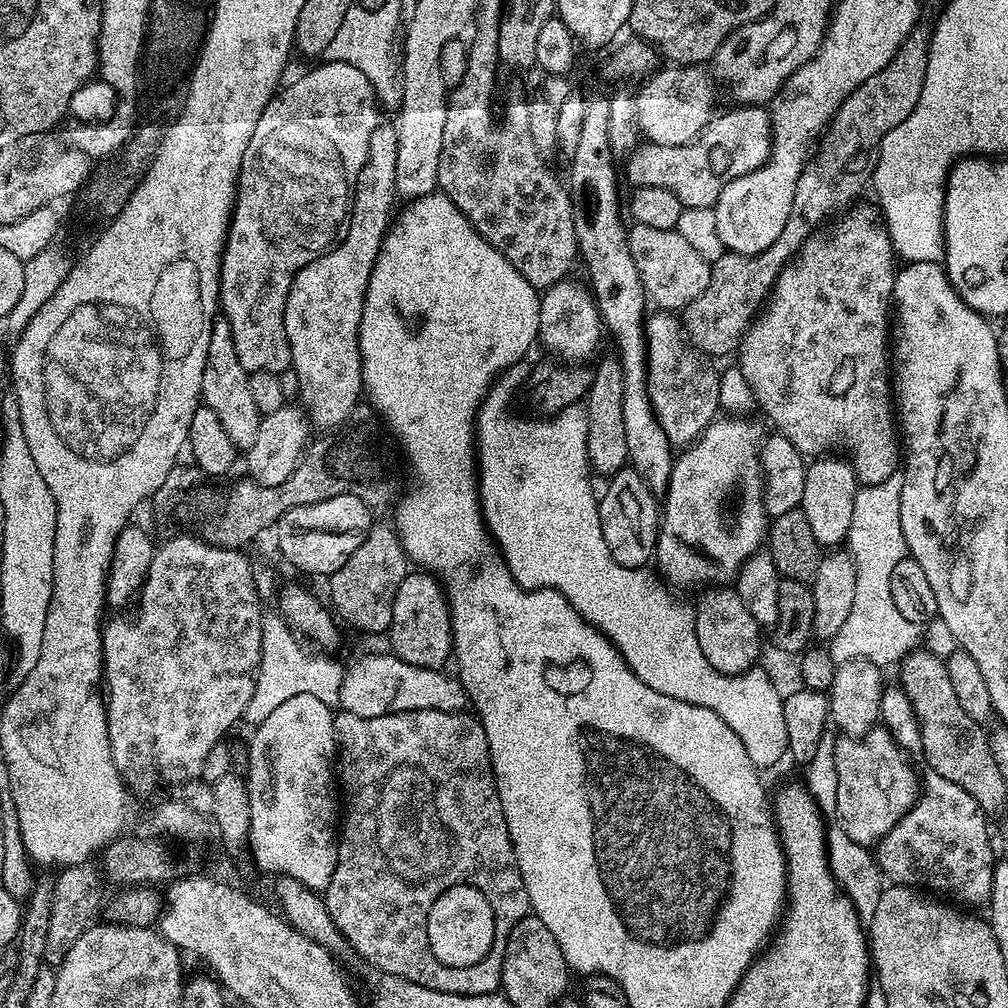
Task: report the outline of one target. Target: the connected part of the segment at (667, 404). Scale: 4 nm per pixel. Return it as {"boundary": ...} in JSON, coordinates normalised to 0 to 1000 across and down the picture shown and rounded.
{"boundary":[[[644,313],[641,317],[643,394],[664,438],[683,442],[693,437],[715,408],[714,369],[699,350],[685,340],[676,318],[667,314],[670,313],[651,313],[655,313]]]}

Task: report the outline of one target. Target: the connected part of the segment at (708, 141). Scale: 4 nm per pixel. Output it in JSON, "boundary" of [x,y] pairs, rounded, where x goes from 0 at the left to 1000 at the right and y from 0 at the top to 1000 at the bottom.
{"boundary":[[[730,105],[727,108],[727,111],[718,111],[715,115],[713,112],[702,124],[698,134],[685,143],[653,145],[640,142],[638,145],[632,145],[621,156],[624,181],[631,187],[655,185],[657,188],[665,188],[665,192],[669,192],[669,196],[673,196],[679,206],[709,207],[719,185],[730,177],[736,177],[755,167],[766,152],[766,117],[763,108],[758,105]]]}

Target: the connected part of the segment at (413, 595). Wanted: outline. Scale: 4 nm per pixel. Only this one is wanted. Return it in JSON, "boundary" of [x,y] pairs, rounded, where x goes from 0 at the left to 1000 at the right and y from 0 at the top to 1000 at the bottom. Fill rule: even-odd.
{"boundary":[[[420,565],[406,566],[402,571],[399,581],[395,581],[395,589],[391,589],[391,601],[387,621],[383,628],[383,634],[389,638],[388,650],[393,651],[399,657],[407,657],[407,661],[419,661],[434,665],[445,658],[448,646],[448,610],[444,604],[444,592],[434,572],[430,568]]]}

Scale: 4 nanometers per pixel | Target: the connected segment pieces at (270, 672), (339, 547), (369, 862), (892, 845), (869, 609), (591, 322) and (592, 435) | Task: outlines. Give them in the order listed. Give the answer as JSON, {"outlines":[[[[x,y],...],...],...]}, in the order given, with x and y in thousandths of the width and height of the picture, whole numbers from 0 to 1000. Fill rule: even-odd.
{"outlines":[[[[263,610],[260,614],[260,645],[258,646],[258,664],[254,667],[254,680],[252,688],[244,700],[241,708],[243,715],[247,714],[250,720],[264,716],[268,708],[284,692],[292,692],[296,688],[312,688],[315,696],[323,696],[326,700],[336,699],[337,686],[342,660],[328,655],[328,650],[314,649],[313,646],[305,647],[281,610]]],[[[335,490],[331,494],[323,494],[323,498],[312,498],[308,502],[296,502],[284,510],[274,519],[272,531],[274,531],[274,540],[278,543],[278,548],[295,563],[298,567],[307,567],[310,571],[318,571],[324,573],[333,568],[335,562],[359,542],[363,530],[368,526],[371,519],[370,505],[365,503],[359,494],[351,490]]],[[[424,702],[423,704],[407,704],[406,706],[392,706],[375,712],[355,712],[355,708],[337,704],[331,710],[331,728],[335,743],[335,772],[339,777],[339,820],[335,825],[335,855],[331,859],[331,867],[327,871],[325,880],[320,882],[321,898],[331,911],[331,919],[345,934],[345,939],[350,945],[354,944],[361,952],[366,952],[373,962],[382,964],[388,968],[398,968],[407,974],[415,974],[415,978],[423,978],[427,982],[438,982],[446,986],[482,986],[492,984],[497,979],[496,967],[500,961],[500,947],[504,938],[504,929],[512,920],[515,913],[525,908],[526,898],[524,884],[518,875],[518,867],[512,862],[512,848],[506,835],[506,827],[502,823],[502,812],[498,808],[498,796],[494,792],[492,773],[488,767],[486,756],[486,744],[482,736],[482,724],[476,719],[471,709],[463,705],[439,706]],[[452,881],[480,881],[486,889],[486,901],[492,903],[492,921],[494,931],[492,942],[486,946],[482,954],[476,958],[470,958],[466,962],[437,962],[431,952],[427,952],[421,944],[421,905],[425,903],[425,897],[435,895],[440,891],[446,883]]],[[[921,764],[918,767],[915,770],[913,793],[868,838],[867,848],[873,864],[889,879],[920,883],[952,899],[979,898],[982,883],[986,879],[986,863],[989,855],[989,850],[984,849],[985,830],[984,833],[980,830],[981,811],[972,803],[970,796],[966,796],[966,792],[962,792],[962,788],[954,784],[954,780],[938,776],[938,772],[935,772],[930,766]]],[[[890,470],[879,474],[879,478],[858,480],[849,485],[847,514],[843,514],[843,526],[839,537],[839,547],[849,563],[847,599],[843,601],[839,621],[835,621],[835,625],[831,625],[829,632],[823,636],[823,646],[829,660],[844,655],[862,655],[874,661],[889,661],[912,640],[909,638],[913,635],[914,620],[899,617],[899,613],[895,613],[894,607],[891,606],[891,601],[887,601],[887,593],[883,589],[883,573],[887,569],[887,562],[891,562],[891,558],[895,558],[901,552],[899,534],[895,530],[896,481],[896,471]]],[[[561,276],[550,284],[539,287],[536,294],[534,337],[537,342],[540,340],[542,348],[557,353],[552,355],[560,359],[583,359],[583,356],[586,358],[592,352],[595,329],[597,333],[595,309],[591,307],[591,299],[580,283],[578,286],[577,283],[570,282],[567,276]]],[[[610,351],[597,353],[590,358],[587,382],[583,384],[581,394],[583,458],[588,469],[596,468],[599,474],[605,474],[624,459],[623,443],[621,442],[621,419],[617,415],[619,368],[615,362],[614,353]]]]}

